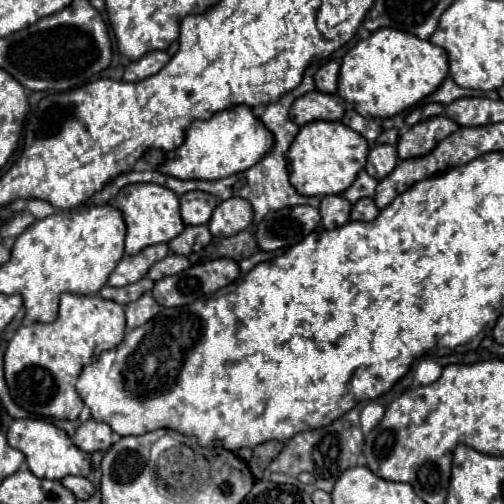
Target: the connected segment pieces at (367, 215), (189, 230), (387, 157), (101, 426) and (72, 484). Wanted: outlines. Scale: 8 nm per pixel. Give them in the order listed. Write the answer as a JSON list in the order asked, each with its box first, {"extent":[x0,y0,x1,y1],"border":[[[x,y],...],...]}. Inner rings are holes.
[{"extent":[350,197,380,221],"border":[[[366,197],[366,199],[360,199],[358,203],[354,203],[350,217],[354,221],[374,221],[378,217],[378,213],[380,213],[380,209],[376,207],[374,199]]]},{"extent":[168,225,212,255],"border":[[[196,225],[196,227],[184,227],[184,231],[174,237],[168,247],[172,253],[178,253],[178,255],[190,255],[192,251],[200,249],[200,247],[206,247],[210,243],[212,235],[208,231],[206,225]]]},{"extent":[366,145,398,181],"border":[[[376,145],[368,155],[366,171],[368,171],[370,177],[382,181],[396,165],[398,165],[396,147],[392,147],[392,145]]]},{"extent":[72,419,112,453],"border":[[[88,419],[86,423],[82,423],[78,427],[76,435],[72,437],[72,443],[86,453],[108,451],[112,445],[112,429],[106,423],[98,423],[94,419]]]},{"extent":[60,475,94,499],"border":[[[70,475],[70,477],[64,477],[60,483],[66,489],[70,489],[76,495],[76,499],[88,499],[94,495],[94,485],[86,477],[72,477]]]}]

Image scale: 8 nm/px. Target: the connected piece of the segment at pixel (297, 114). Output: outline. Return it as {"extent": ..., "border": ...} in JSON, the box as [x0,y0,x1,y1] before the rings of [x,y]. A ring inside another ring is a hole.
{"extent":[290,91,346,127],"border":[[[310,91],[294,101],[294,105],[290,109],[290,119],[302,127],[316,119],[338,121],[338,119],[342,119],[344,111],[346,111],[346,103],[342,101],[342,105],[340,105],[334,95]]]}

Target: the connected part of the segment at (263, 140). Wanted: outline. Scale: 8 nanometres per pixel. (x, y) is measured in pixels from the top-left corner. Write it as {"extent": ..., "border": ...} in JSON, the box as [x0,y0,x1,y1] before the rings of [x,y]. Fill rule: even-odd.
{"extent":[160,105,274,179],"border":[[[236,105],[216,113],[208,121],[194,121],[186,131],[186,141],[176,151],[166,153],[168,161],[160,167],[162,173],[178,179],[224,179],[250,169],[274,147],[274,135],[264,123],[254,117],[252,107]]]}

